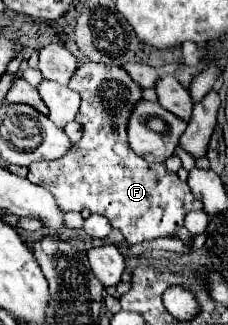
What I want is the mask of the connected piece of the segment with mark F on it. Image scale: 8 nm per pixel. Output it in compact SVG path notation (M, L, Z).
M84 63L78 67L78 73L72 77L70 85L72 91L78 91L82 97L80 111L76 115L76 121L82 125L82 139L70 147L70 151L56 159L56 161L34 161L28 169L28 181L34 185L40 185L48 189L56 203L58 209L62 211L82 211L88 209L90 213L104 215L114 229L118 229L124 239L134 245L142 241L152 241L158 237L174 237L174 231L184 225L184 217L190 211L202 209L202 203L192 195L188 183L180 181L176 173L166 171L162 163L148 163L146 159L138 157L128 141L126 141L126 121L130 117L130 109L134 103L142 99L142 91L130 75L116 65L106 65L106 63Z

